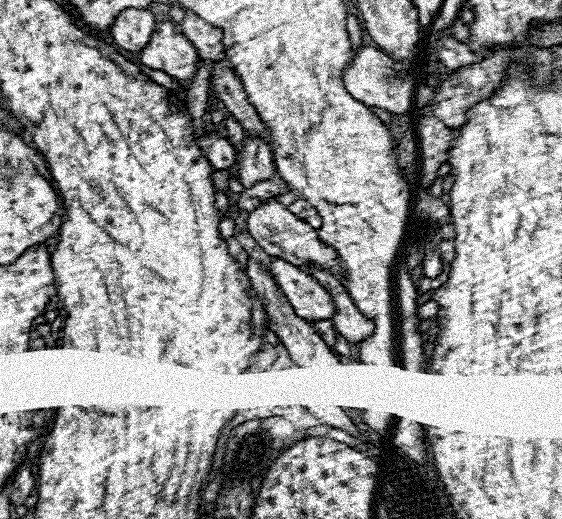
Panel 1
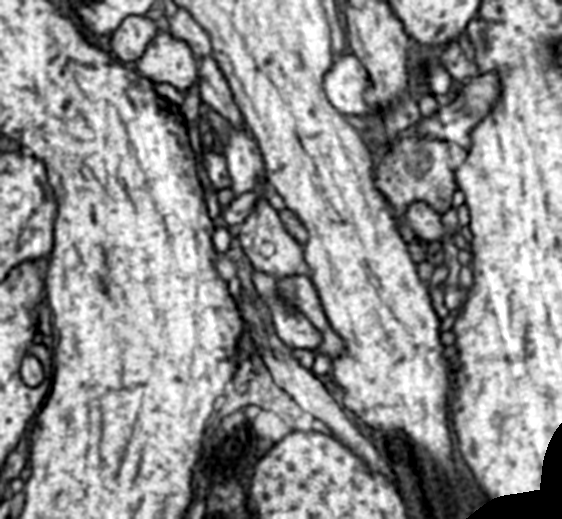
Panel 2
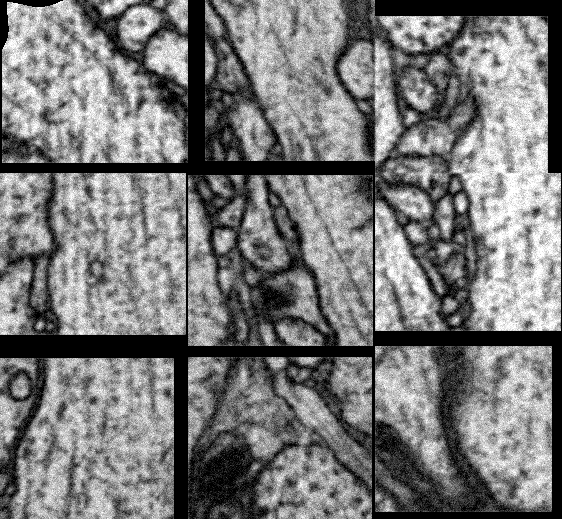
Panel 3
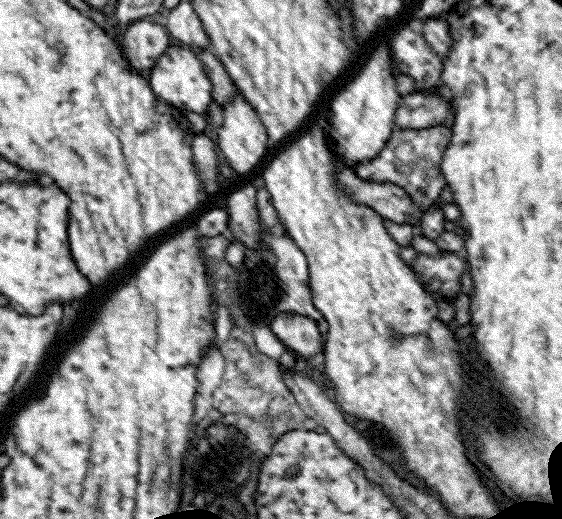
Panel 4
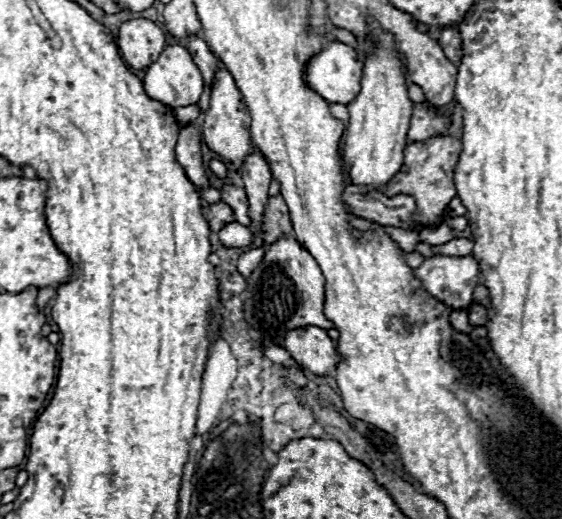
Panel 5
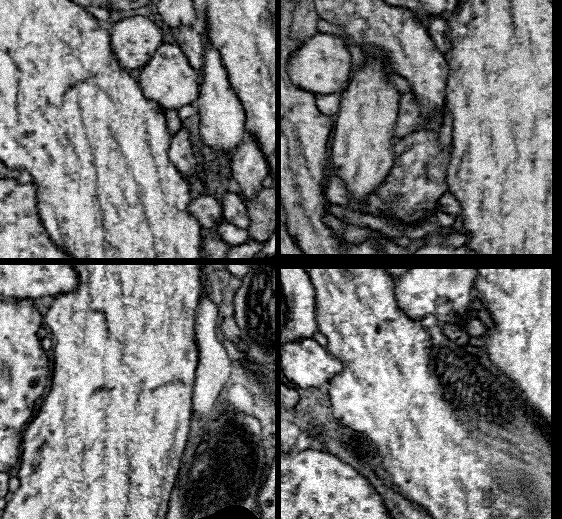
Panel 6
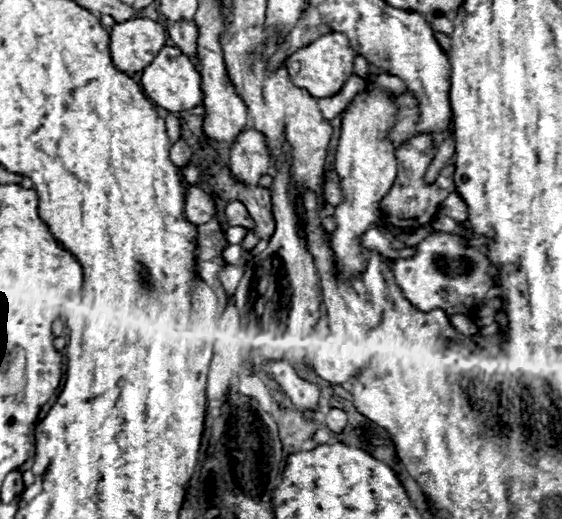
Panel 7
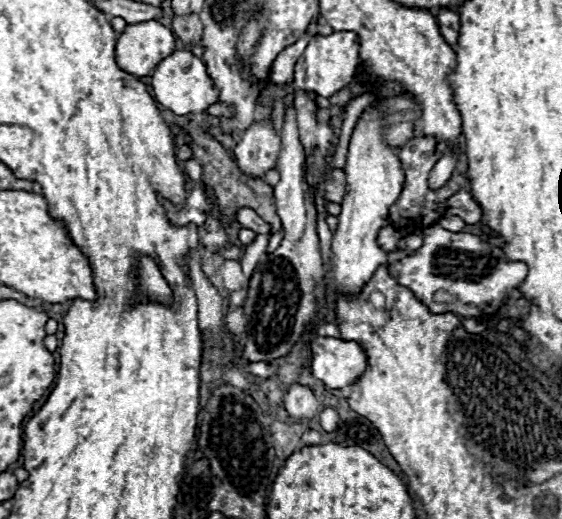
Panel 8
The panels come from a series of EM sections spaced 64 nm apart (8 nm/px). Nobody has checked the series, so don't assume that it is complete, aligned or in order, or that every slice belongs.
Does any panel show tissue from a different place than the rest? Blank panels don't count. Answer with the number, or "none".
none

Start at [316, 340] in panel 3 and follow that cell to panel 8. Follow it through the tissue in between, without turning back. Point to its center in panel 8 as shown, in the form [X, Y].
[337, 363]

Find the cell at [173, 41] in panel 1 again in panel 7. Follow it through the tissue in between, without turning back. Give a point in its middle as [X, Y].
[173, 82]

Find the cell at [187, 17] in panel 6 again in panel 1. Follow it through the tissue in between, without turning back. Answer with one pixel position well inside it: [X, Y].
[206, 38]

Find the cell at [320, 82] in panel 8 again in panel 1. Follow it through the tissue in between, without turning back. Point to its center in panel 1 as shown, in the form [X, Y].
[375, 80]

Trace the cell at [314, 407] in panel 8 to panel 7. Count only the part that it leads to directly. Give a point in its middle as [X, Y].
[304, 397]

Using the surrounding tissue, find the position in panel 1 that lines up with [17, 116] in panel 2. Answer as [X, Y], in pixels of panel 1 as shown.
[20, 104]

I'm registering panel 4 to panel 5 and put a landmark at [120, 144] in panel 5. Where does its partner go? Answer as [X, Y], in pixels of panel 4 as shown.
[133, 156]

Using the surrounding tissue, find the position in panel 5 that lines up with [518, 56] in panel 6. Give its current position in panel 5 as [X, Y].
[528, 62]

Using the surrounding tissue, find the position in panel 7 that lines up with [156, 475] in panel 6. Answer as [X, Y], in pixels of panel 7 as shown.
[170, 471]

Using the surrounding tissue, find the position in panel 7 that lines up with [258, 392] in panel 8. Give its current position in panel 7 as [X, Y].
[265, 393]

